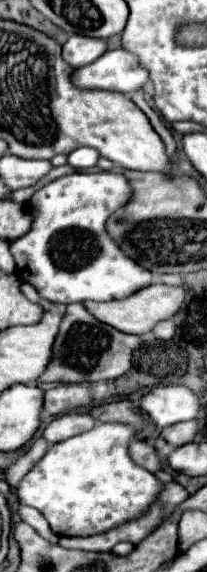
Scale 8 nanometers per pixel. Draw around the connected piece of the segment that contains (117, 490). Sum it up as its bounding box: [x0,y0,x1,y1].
[18,424,162,536]

